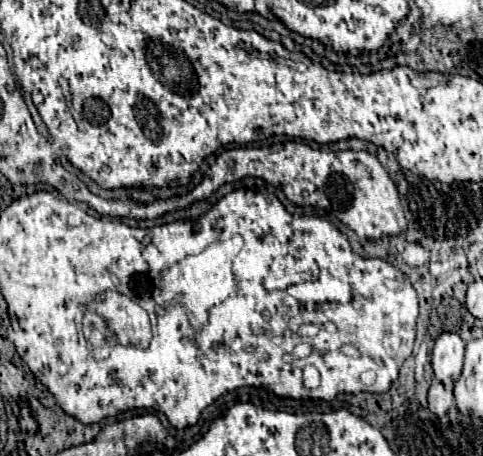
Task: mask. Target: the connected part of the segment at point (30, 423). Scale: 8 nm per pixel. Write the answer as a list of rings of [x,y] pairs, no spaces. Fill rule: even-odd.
[[[21,406],[21,418],[19,418],[19,424],[25,432],[31,432],[35,434],[37,432],[37,420],[29,414],[29,410],[25,410],[25,406]]]

